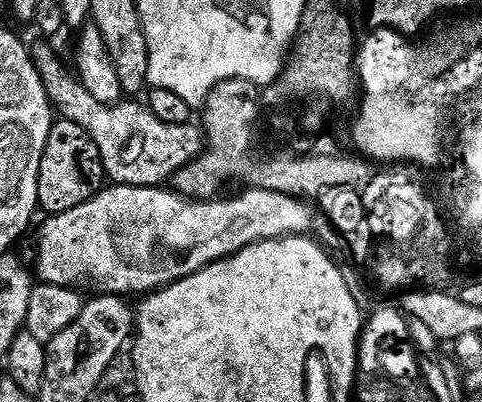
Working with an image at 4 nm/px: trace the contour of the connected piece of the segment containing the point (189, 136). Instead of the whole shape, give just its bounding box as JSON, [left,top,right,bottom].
[32,41,204,187]

